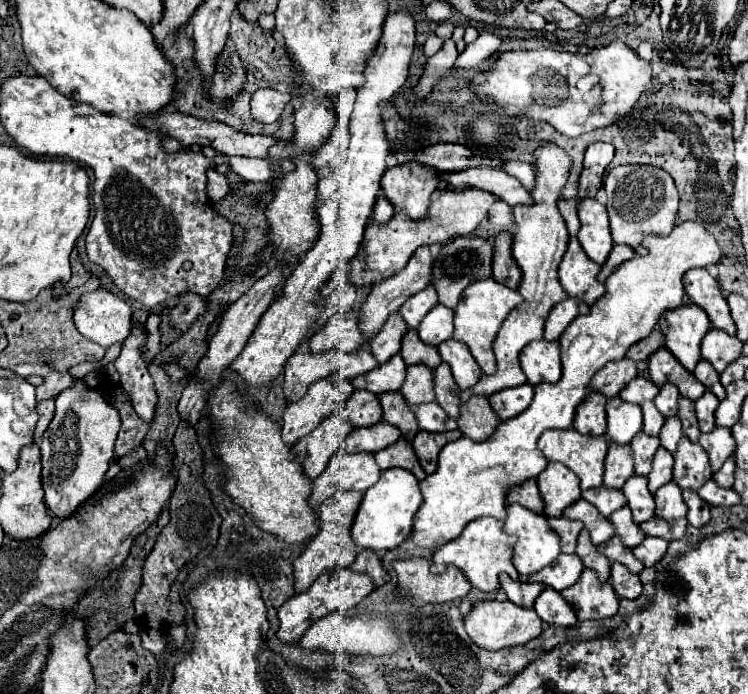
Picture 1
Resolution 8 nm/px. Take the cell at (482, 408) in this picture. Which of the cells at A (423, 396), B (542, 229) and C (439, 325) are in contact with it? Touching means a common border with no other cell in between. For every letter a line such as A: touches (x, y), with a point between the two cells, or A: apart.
A: apart
B: touches (474, 394)
C: apart

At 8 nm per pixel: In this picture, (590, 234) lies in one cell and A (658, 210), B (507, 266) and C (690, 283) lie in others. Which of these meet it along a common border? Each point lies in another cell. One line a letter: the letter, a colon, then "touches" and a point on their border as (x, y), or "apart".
A: touches (609, 225)
B: apart
C: apart

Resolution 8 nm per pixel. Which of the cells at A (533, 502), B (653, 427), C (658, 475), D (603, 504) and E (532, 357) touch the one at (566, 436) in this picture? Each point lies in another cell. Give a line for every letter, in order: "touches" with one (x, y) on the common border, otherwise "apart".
A: apart
B: apart
C: apart
D: touches (592, 487)
E: apart

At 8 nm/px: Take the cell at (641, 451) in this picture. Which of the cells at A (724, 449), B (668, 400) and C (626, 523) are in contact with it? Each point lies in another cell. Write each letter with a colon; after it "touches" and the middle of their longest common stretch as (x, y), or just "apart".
A: apart
B: apart
C: apart

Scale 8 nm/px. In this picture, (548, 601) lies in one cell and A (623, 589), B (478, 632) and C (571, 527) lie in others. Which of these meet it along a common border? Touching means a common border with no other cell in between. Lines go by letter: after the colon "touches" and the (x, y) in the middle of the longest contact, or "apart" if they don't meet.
A: apart
B: touches (537, 614)
C: apart

